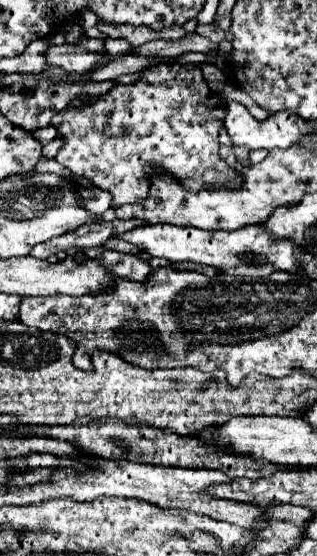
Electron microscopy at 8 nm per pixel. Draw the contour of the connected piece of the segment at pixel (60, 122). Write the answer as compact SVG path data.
M159 63L145 71L145 75L131 85L115 85L111 93L103 95L93 105L83 109L63 109L55 113L53 125L59 135L67 137L65 147L57 153L57 161L67 167L73 175L83 175L93 181L95 187L105 189L113 195L113 207L125 203L141 203L147 195L147 167L157 167L173 173L185 187L197 191L201 187L237 187L241 177L219 157L219 129L223 127L225 101L211 93L207 87L199 65L165 65Z

